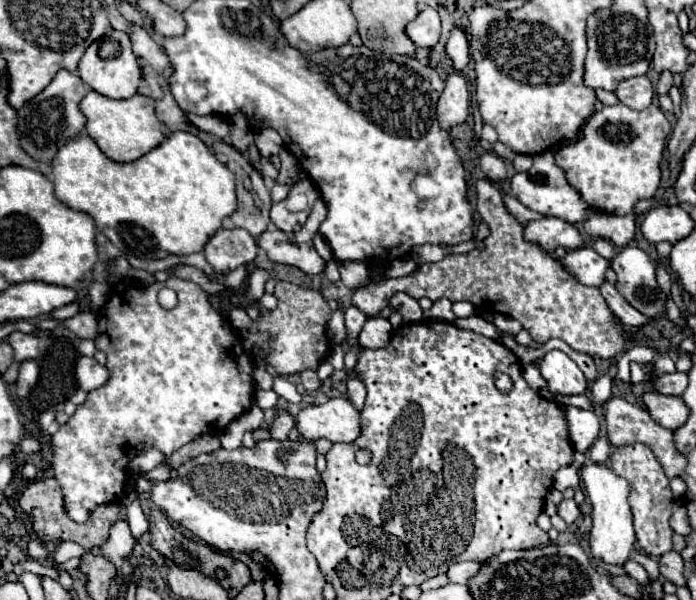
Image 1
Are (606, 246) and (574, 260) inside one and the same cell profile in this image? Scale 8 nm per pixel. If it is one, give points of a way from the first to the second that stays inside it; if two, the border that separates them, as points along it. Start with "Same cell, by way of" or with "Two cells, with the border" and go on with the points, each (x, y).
Two cells, with the border (590, 244), (592, 248), (595, 249), (595, 251), (597, 251), (599, 255), (601, 255), (601, 257), (612, 259)

